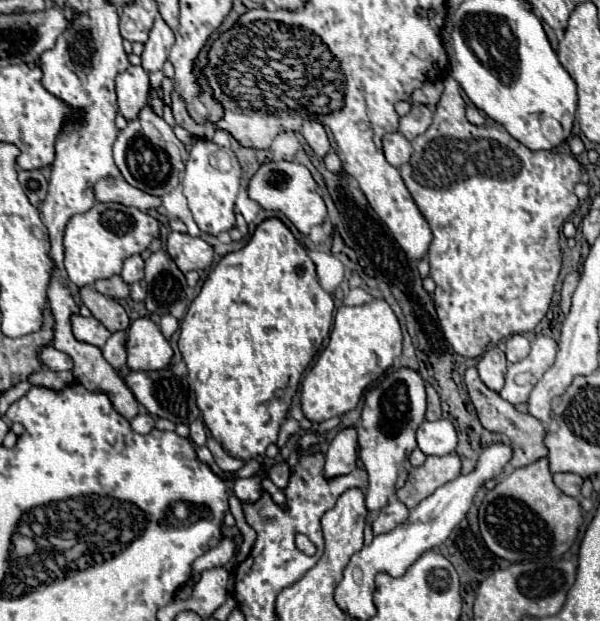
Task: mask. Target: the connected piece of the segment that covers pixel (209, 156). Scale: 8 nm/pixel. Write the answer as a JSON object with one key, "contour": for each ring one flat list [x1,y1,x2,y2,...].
{"contour":[[197,139,185,163,185,177,181,181,183,195,187,197,189,209,193,213,195,223,203,233,219,235,221,231,229,231,235,225,235,197,241,189,241,166,233,152,227,152,211,141]]}

